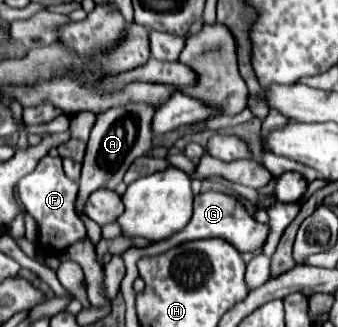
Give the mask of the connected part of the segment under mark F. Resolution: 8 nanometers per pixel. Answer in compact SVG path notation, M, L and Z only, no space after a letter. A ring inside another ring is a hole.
M45 155L37 163L35 171L25 175L17 183L17 193L19 193L21 205L37 221L37 227L39 227L37 245L45 255L59 257L73 243L87 237L87 229L85 229L83 221L77 217L77 213L75 213L77 191L79 191L79 185L65 175L65 171L61 167L61 157L51 157L51 155Z

